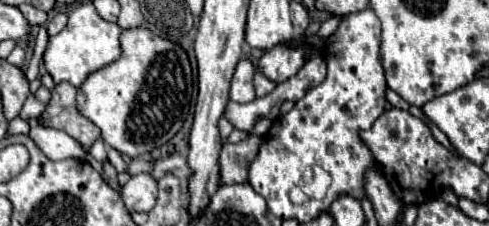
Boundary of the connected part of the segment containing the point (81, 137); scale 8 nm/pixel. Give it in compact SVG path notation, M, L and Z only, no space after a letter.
M69 83L55 85L51 89L51 101L39 115L39 123L43 127L53 127L69 133L85 149L89 149L99 137L99 129L75 109L75 93L77 89Z

